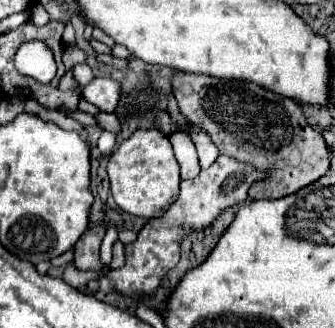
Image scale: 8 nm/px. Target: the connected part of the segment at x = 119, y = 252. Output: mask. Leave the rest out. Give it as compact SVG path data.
M115 241L115 245L113 245L113 261L111 261L111 269L119 269L119 267L123 267L123 263L125 263L125 247L123 247L123 243L121 241Z

